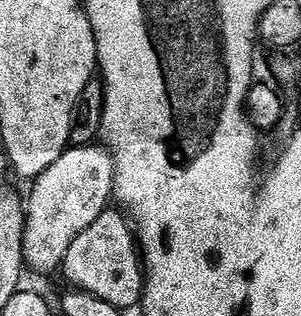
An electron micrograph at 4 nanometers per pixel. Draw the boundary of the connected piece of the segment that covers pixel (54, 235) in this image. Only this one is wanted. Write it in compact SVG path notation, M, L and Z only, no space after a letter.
M102 145L71 146L44 173L33 180L25 200L26 228L22 242L25 262L38 271L57 272L72 241L111 206L114 194L114 157Z

